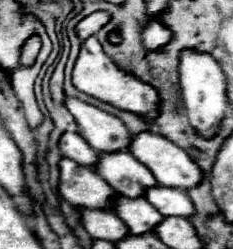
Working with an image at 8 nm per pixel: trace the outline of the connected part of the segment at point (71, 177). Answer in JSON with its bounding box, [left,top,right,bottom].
[61,158,115,210]

